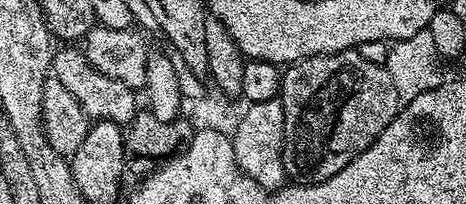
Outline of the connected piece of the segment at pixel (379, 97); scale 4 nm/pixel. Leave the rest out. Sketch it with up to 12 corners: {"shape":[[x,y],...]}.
{"shape":[[357,50],[283,73],[283,168],[320,184],[401,111]]}

